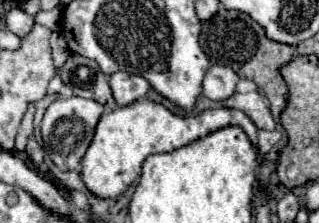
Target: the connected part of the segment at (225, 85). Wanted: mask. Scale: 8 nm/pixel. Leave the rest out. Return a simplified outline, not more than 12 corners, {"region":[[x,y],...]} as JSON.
{"region":[[214,65],[202,93],[212,101],[234,95],[240,77],[230,67]]}

